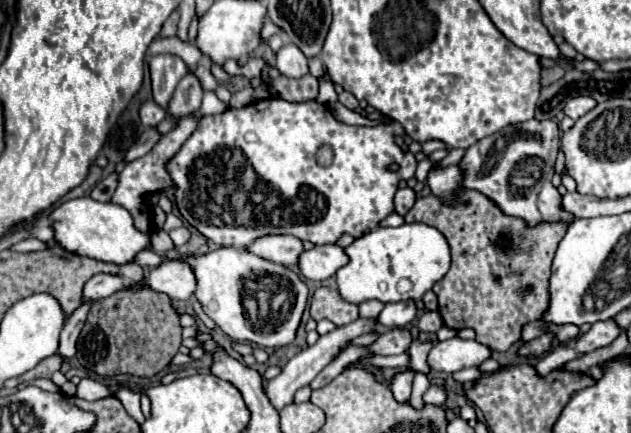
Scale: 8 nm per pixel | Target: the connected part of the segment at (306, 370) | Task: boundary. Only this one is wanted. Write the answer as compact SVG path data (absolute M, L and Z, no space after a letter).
M360 317L360 319L356 319L356 321L348 323L348 325L336 327L334 331L330 331L330 333L326 333L326 335L320 335L320 339L316 341L316 345L312 345L312 347L300 351L298 355L294 355L294 357L286 363L286 367L282 369L282 373L276 375L274 379L270 379L268 385L266 385L266 389L264 389L268 401L274 405L274 409L280 411L284 405L290 405L290 403L294 401L294 393L296 393L300 387L310 385L310 381L316 377L316 373L320 373L328 363L332 363L352 339L374 331L376 323L378 323L376 319L362 319L362 317Z

